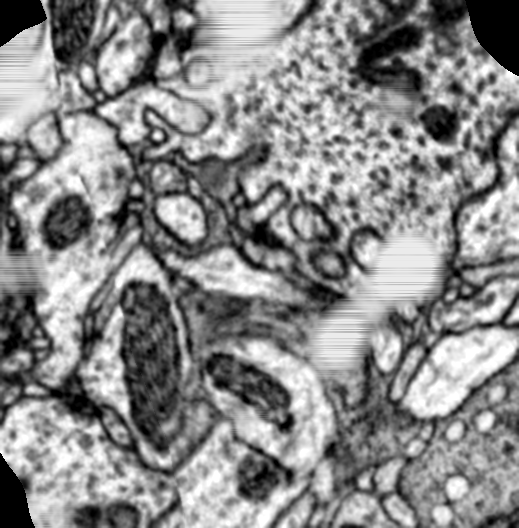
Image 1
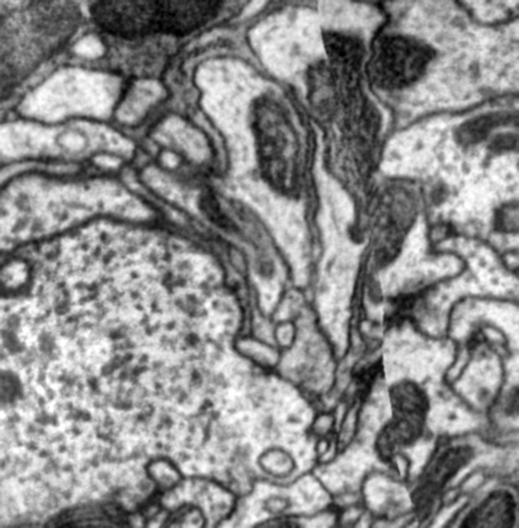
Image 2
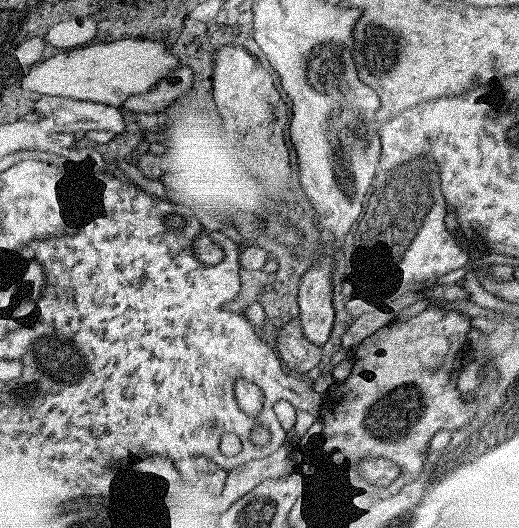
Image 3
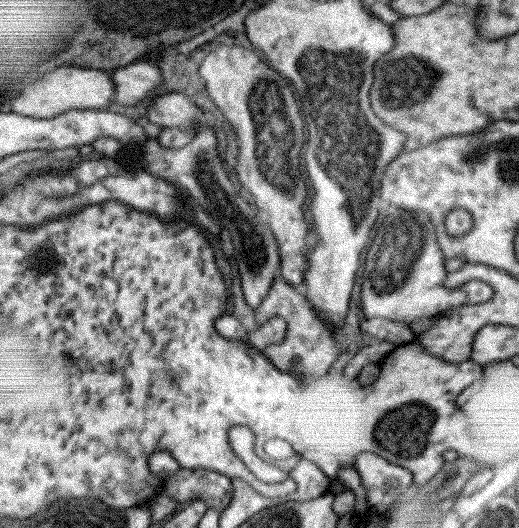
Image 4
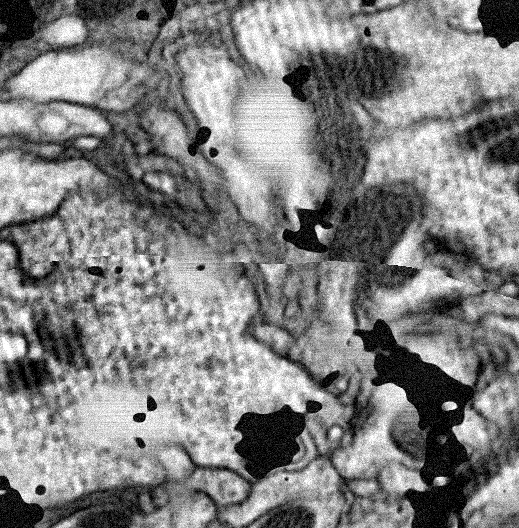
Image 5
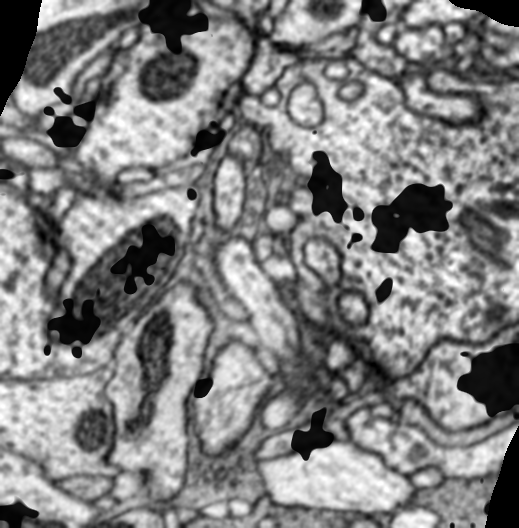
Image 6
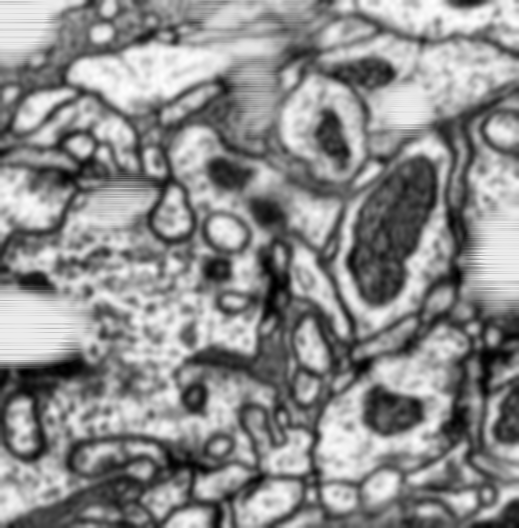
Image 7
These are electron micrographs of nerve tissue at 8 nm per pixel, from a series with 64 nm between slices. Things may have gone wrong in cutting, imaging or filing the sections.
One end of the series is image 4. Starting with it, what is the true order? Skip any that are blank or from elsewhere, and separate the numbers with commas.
4, 2, 5, 3, 6, 1, 7

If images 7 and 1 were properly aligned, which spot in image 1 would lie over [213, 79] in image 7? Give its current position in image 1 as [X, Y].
[384, 411]

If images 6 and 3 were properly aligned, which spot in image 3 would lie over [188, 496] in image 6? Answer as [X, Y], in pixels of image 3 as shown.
[252, 10]

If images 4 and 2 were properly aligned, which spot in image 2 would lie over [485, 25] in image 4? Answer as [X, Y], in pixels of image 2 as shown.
[490, 7]

